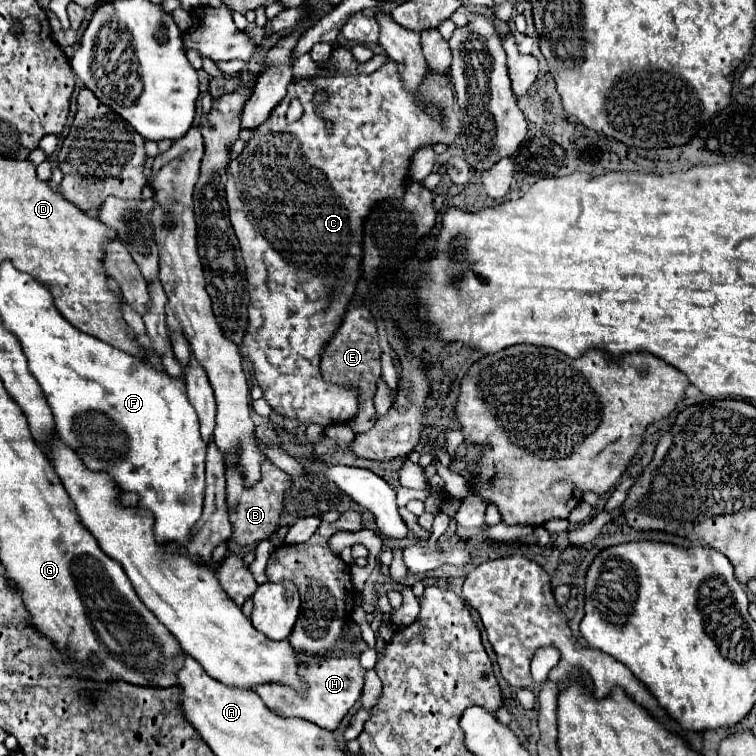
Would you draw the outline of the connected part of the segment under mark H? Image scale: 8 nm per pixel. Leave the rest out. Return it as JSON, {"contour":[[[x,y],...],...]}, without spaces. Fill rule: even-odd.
{"contour":[[[357,641],[353,647],[353,655],[349,657],[329,657],[329,659],[319,659],[313,665],[301,663],[299,667],[299,675],[309,683],[309,693],[307,697],[299,697],[291,687],[279,685],[279,683],[267,683],[267,685],[259,685],[259,689],[255,687],[255,691],[259,693],[259,697],[263,699],[263,703],[277,715],[281,717],[299,717],[299,719],[307,719],[323,729],[333,731],[341,719],[347,715],[347,711],[355,705],[355,701],[359,699],[361,691],[363,691],[363,675],[365,669],[359,665],[359,653],[365,651],[365,641]]]}

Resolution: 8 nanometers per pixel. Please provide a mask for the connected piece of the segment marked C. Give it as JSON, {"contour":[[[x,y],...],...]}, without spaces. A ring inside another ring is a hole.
{"contour":[[[389,59],[381,69],[373,71],[371,75],[319,75],[319,77],[307,77],[307,79],[299,79],[299,81],[291,81],[287,87],[287,95],[283,97],[283,103],[279,103],[279,107],[275,107],[275,111],[271,111],[267,123],[261,123],[259,127],[255,127],[255,131],[251,131],[251,139],[247,141],[245,149],[237,155],[235,161],[231,161],[231,181],[235,183],[239,193],[227,193],[227,203],[229,203],[229,217],[231,217],[231,225],[237,233],[239,239],[239,249],[243,253],[243,261],[247,267],[247,285],[249,285],[249,331],[247,337],[243,339],[241,345],[241,355],[247,357],[253,367],[255,367],[255,377],[259,381],[259,387],[263,389],[263,397],[269,401],[269,405],[285,415],[285,417],[297,417],[303,423],[317,423],[321,427],[329,427],[333,423],[345,423],[349,421],[355,413],[357,413],[357,395],[353,389],[343,389],[337,385],[329,385],[323,381],[321,373],[319,373],[319,359],[321,359],[321,349],[325,347],[325,343],[333,337],[333,331],[339,327],[339,317],[345,313],[347,303],[351,301],[353,293],[355,293],[355,285],[359,281],[359,265],[361,265],[361,237],[363,237],[363,219],[365,215],[371,211],[371,207],[381,201],[381,199],[389,199],[389,197],[401,197],[403,195],[403,185],[409,179],[407,167],[411,161],[413,151],[417,151],[419,147],[425,145],[435,145],[435,143],[447,143],[451,145],[457,135],[459,135],[459,115],[455,111],[455,93],[453,93],[453,83],[449,79],[449,73],[427,73],[425,79],[421,81],[421,85],[417,87],[417,93],[411,93],[405,89],[405,83],[399,75],[399,65]],[[317,89],[325,89],[329,93],[329,101],[327,105],[313,107],[313,93]],[[299,97],[301,105],[303,105],[303,117],[297,119],[297,123],[289,125],[285,123],[285,113],[287,107],[291,103],[291,99]],[[425,107],[435,107],[435,111],[439,113],[439,117],[433,117],[431,113],[425,111]],[[325,121],[333,123],[333,131],[331,135],[325,131]]]}

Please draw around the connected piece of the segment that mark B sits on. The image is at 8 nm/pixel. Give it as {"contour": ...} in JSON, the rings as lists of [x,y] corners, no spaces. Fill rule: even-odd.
{"contour":[[[233,459],[225,461],[227,471],[227,505],[229,505],[229,521],[233,525],[233,541],[239,545],[249,545],[253,541],[261,541],[271,537],[271,533],[277,529],[279,515],[285,511],[283,505],[283,493],[291,485],[291,477],[285,471],[279,471],[275,465],[267,465],[261,469],[261,481],[253,489],[243,489],[239,469],[233,465]]]}

